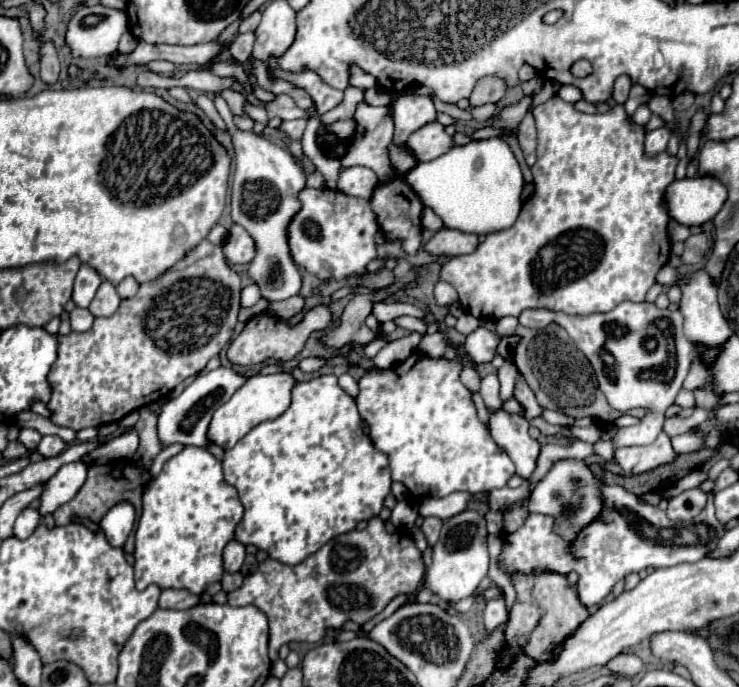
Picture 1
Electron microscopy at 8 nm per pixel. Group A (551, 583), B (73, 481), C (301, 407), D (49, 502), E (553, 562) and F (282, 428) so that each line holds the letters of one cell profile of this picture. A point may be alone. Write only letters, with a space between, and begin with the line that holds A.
A
B D
C F
E

